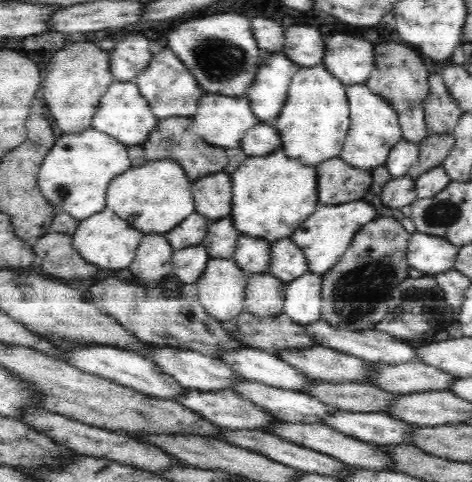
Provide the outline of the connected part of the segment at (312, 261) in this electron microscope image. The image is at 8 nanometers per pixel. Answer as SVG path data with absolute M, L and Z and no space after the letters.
M369 198L344 201L335 205L318 205L315 211L297 228L291 238L307 256L308 270L323 275L331 269L345 253L353 236L368 222L376 219L376 208Z

